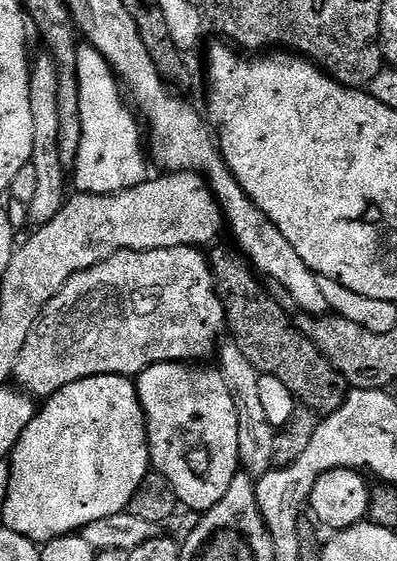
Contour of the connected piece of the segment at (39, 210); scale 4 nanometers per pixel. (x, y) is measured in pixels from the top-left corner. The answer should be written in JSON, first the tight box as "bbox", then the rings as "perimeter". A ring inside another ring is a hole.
{"bbox":[28,52,68,224],"perimeter":[[[42,52],[38,59],[36,57],[33,59],[30,67],[30,83],[28,84],[28,100],[32,100],[32,156],[30,157],[30,165],[36,168],[37,177],[36,196],[29,202],[28,209],[31,219],[38,224],[52,220],[52,216],[56,216],[56,212],[60,212],[60,208],[66,203],[68,197],[68,191],[66,191],[68,171],[64,168],[64,164],[60,164],[58,92],[60,92],[58,69],[49,53]]]}

